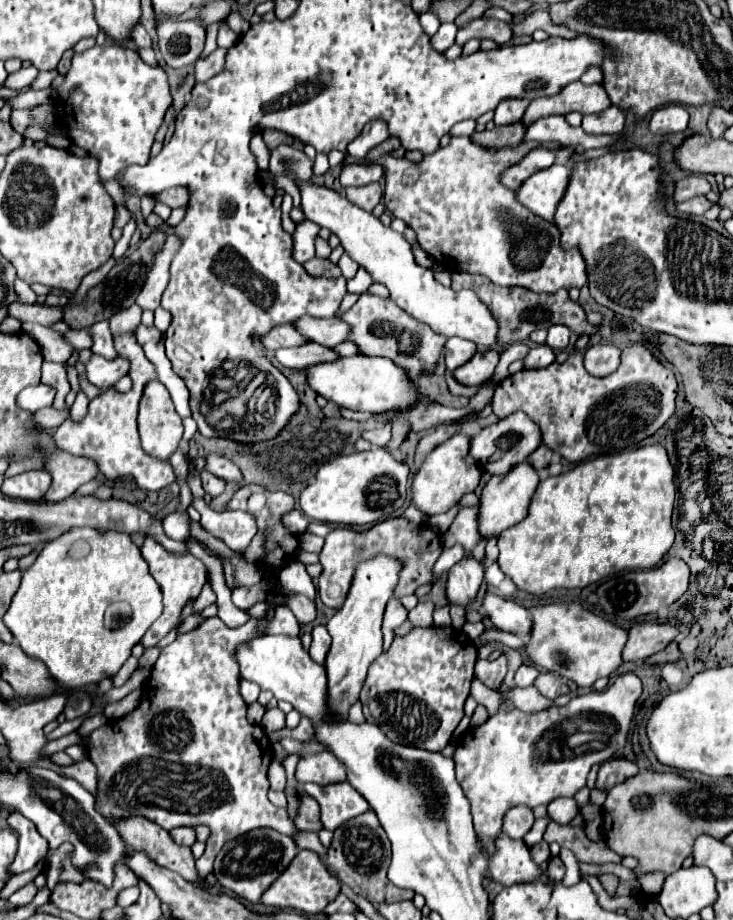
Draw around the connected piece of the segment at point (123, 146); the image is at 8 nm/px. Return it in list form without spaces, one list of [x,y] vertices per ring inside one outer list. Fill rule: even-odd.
[[[94,45],[82,53],[74,53],[72,65],[64,77],[64,83],[56,87],[56,125],[72,139],[72,143],[84,149],[90,157],[98,159],[98,175],[102,179],[114,179],[120,169],[130,165],[146,165],[150,159],[150,147],[154,135],[164,121],[166,111],[172,105],[172,93],[168,87],[168,77],[162,67],[146,65],[134,49],[124,49],[116,45]]]

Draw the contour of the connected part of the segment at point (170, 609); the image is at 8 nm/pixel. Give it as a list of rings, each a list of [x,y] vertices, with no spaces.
[[[146,537],[144,545],[142,545],[142,557],[150,567],[152,577],[156,579],[156,583],[162,589],[164,595],[164,613],[152,623],[152,629],[148,629],[148,633],[142,637],[142,645],[144,647],[154,647],[162,637],[166,637],[174,627],[180,625],[180,615],[182,609],[188,601],[194,601],[204,583],[206,583],[206,567],[200,559],[192,557],[192,555],[176,555],[176,553],[168,553],[154,537]]]

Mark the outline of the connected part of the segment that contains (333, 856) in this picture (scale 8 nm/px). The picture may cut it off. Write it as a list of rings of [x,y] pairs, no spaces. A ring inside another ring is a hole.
[[[366,811],[360,817],[354,817],[340,825],[334,831],[332,843],[328,847],[328,865],[338,873],[338,879],[354,889],[354,893],[372,899],[374,903],[396,903],[396,901],[412,901],[414,893],[406,889],[398,889],[386,877],[390,861],[390,845],[382,825],[376,819],[376,813]]]

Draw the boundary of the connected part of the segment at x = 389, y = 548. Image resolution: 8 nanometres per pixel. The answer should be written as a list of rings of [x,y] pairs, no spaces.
[[[390,517],[382,523],[376,523],[374,527],[370,527],[368,531],[354,531],[354,529],[334,529],[328,537],[326,543],[320,551],[320,563],[322,563],[322,575],[320,575],[320,599],[326,607],[338,609],[342,605],[342,599],[336,603],[334,599],[340,597],[338,593],[348,593],[350,583],[352,583],[352,575],[354,575],[354,567],[360,561],[366,561],[370,557],[374,557],[376,553],[386,553],[392,557],[398,557],[400,561],[404,561],[404,569],[400,571],[400,587],[396,587],[394,597],[404,597],[406,593],[414,593],[416,587],[420,585],[430,585],[434,583],[434,563],[438,561],[440,553],[442,553],[442,537],[436,535],[436,531],[428,525],[416,525],[412,521],[408,521],[406,517]]]

